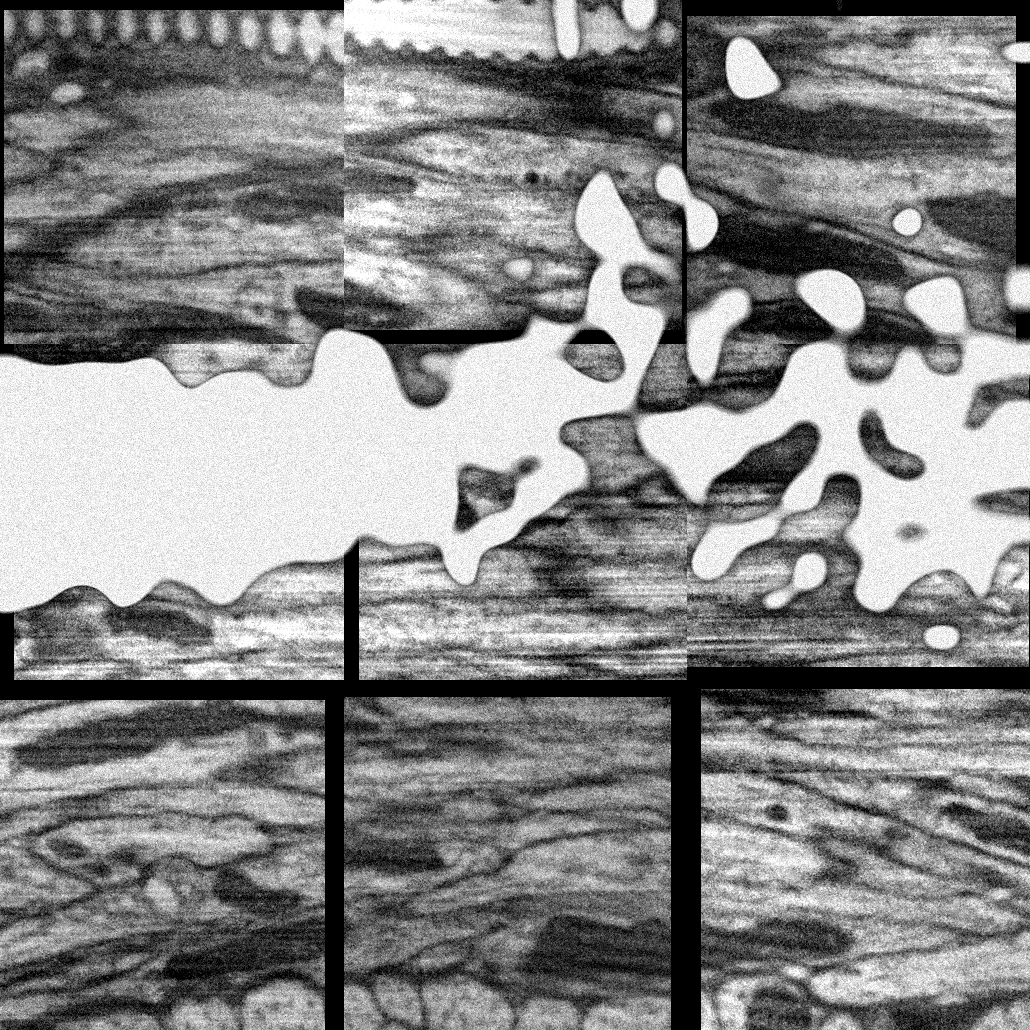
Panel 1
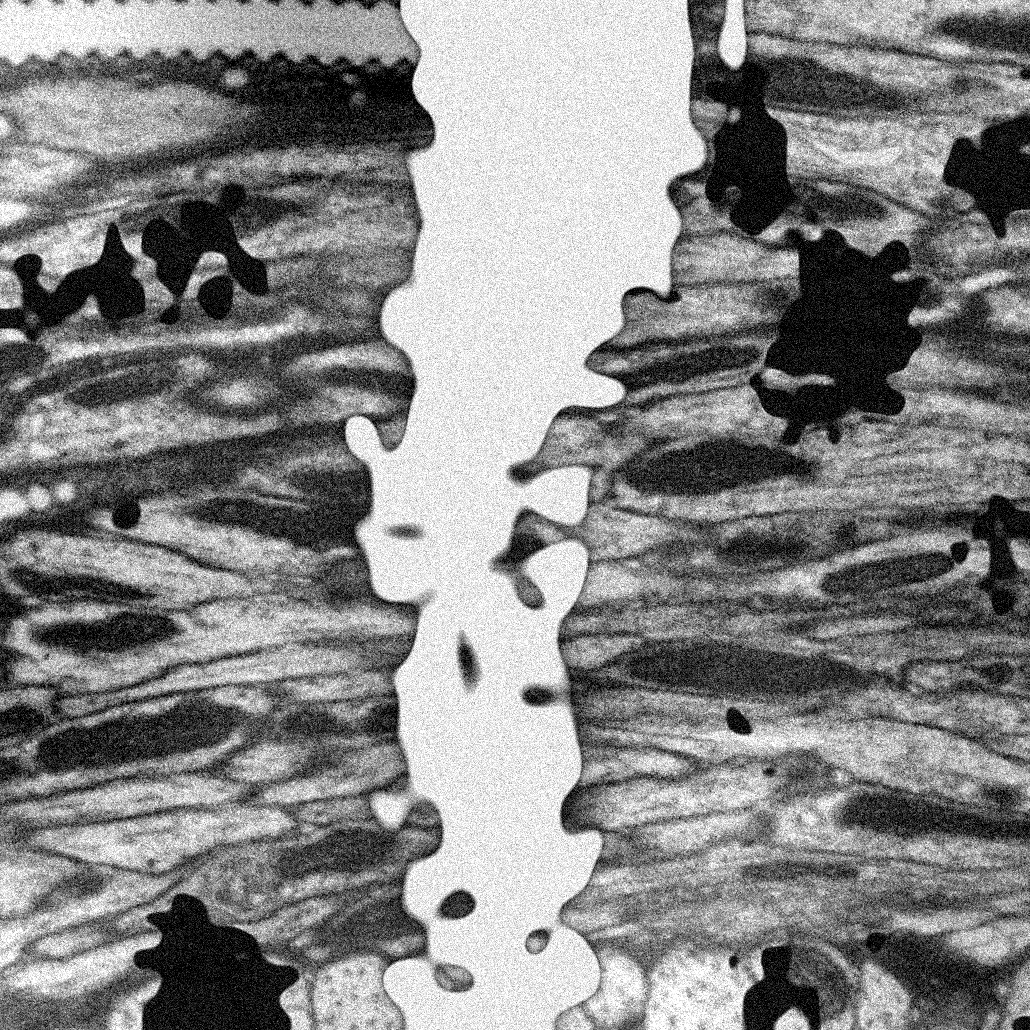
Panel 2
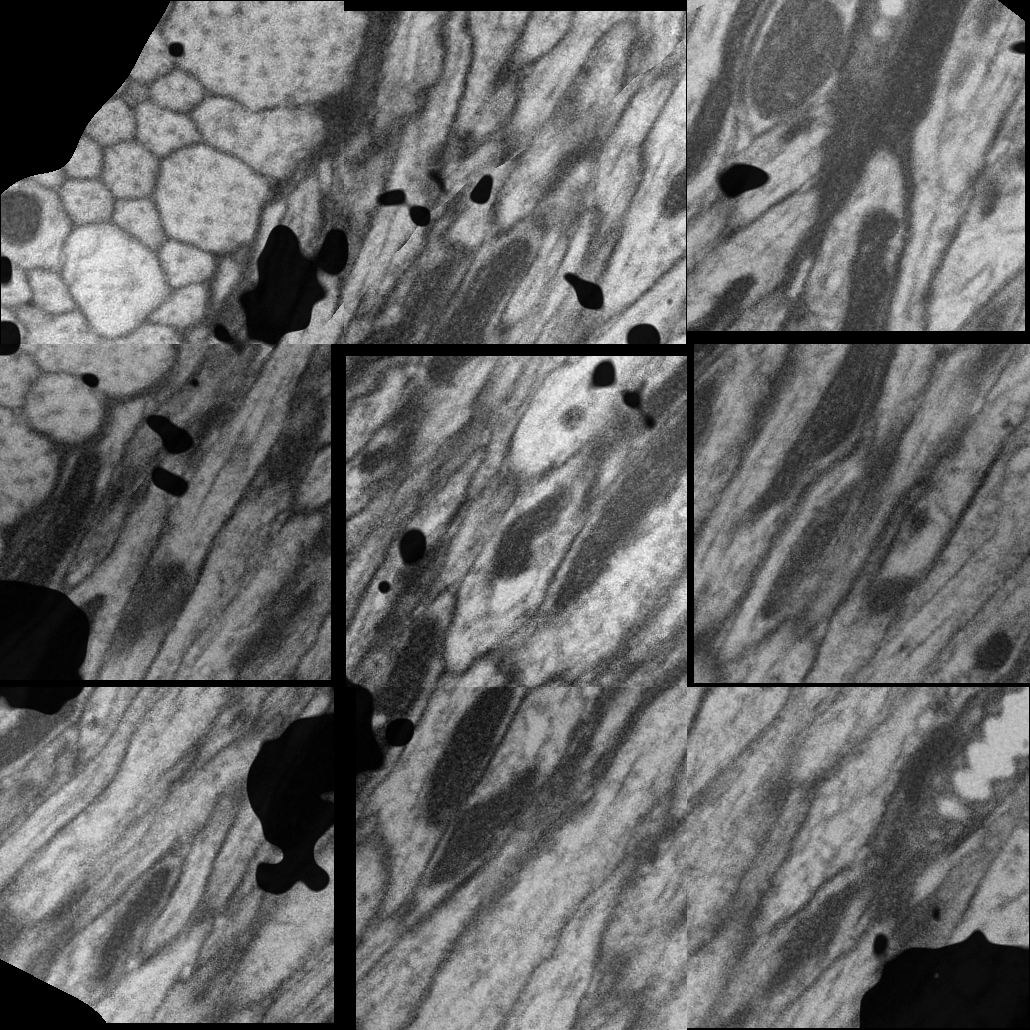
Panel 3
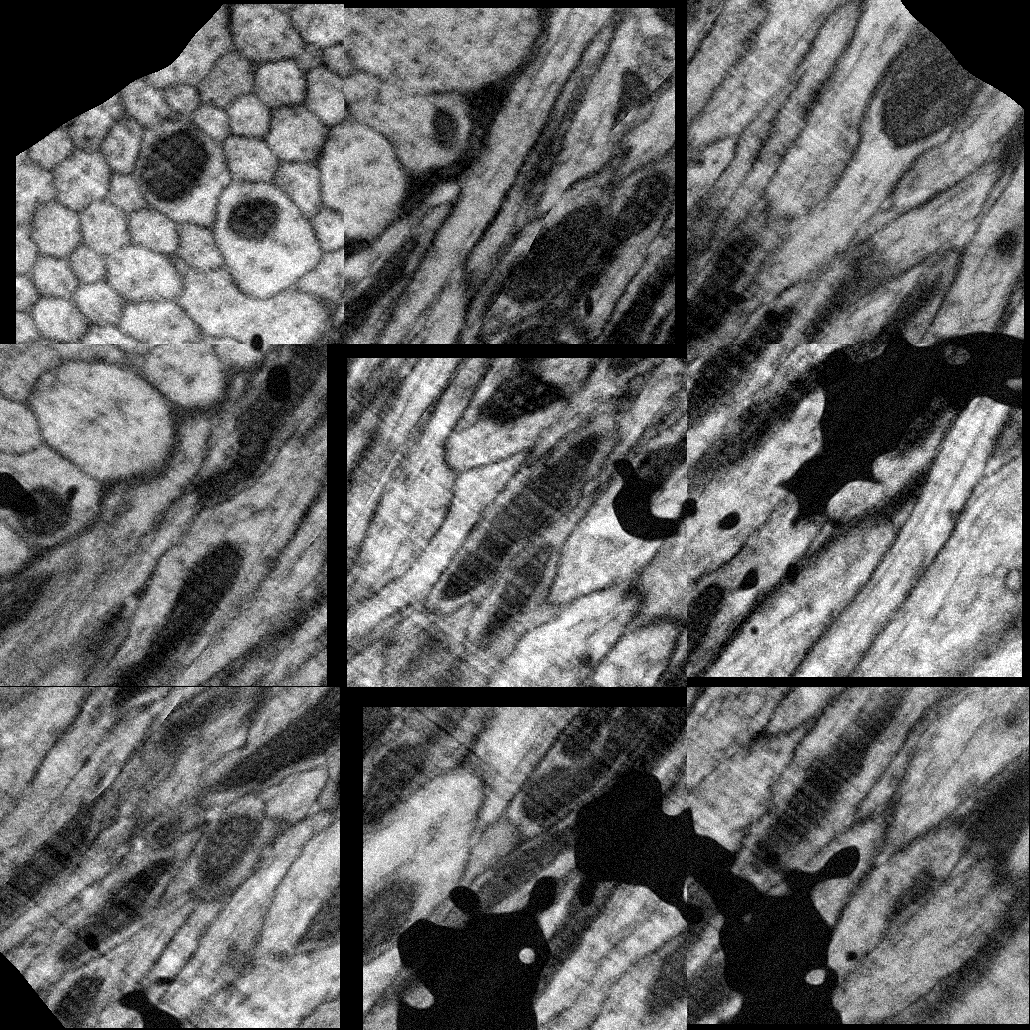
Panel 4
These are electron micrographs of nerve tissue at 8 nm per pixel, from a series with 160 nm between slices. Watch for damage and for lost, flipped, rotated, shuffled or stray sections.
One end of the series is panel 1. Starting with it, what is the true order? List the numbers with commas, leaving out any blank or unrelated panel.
1, 2, 3, 4

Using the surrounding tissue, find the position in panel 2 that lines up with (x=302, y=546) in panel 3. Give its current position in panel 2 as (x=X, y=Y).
(x=608, y=698)

